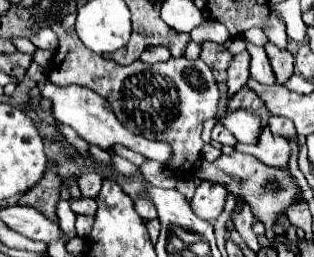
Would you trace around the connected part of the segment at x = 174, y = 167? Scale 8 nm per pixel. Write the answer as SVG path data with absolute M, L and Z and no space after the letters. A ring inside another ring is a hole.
M60 23L50 27L58 33L60 47L48 67L48 79L56 85L82 85L100 93L128 131L172 145L172 159L168 167L174 175L192 171L204 147L200 139L202 125L206 119L214 119L218 115L220 91L212 69L202 59L190 61L184 57L170 57L168 61L154 65L144 63L142 59L136 59L130 65L118 65L84 47L76 33L68 33Z

